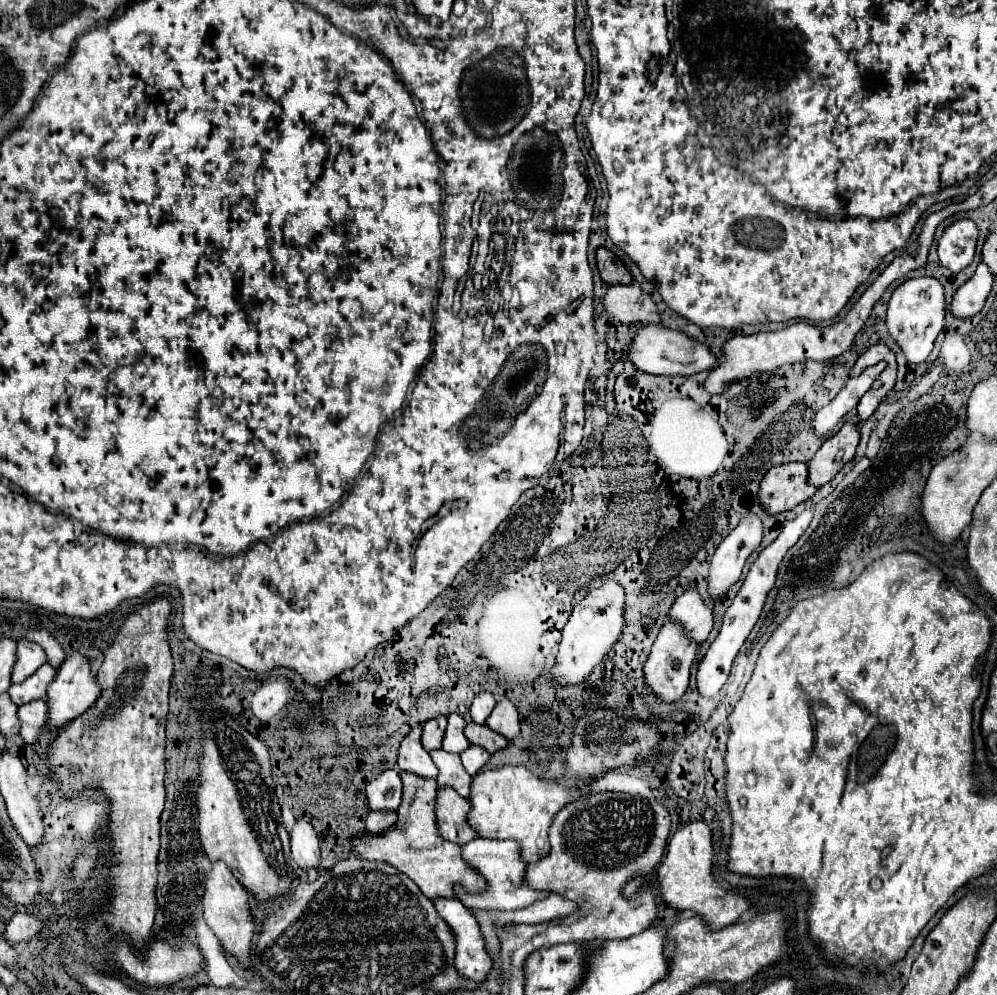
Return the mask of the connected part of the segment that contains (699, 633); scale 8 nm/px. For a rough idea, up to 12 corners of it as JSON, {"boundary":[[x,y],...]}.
{"boundary":[[685,590],[667,618],[689,638],[705,642],[713,628],[711,606],[697,590]]}

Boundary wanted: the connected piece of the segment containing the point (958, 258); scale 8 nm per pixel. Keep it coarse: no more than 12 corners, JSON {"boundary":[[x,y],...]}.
{"boundary":[[957,220],[945,228],[941,264],[961,272],[973,262],[977,224]]}

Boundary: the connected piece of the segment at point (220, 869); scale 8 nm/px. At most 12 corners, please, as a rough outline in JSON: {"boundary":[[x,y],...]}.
{"boundary":[[223,862],[207,874],[203,912],[223,948],[251,968],[249,894]]}

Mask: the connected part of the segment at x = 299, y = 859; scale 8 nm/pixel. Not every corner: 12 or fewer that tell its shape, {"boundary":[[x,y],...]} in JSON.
{"boundary":[[307,820],[291,832],[293,860],[303,870],[319,868],[319,838]]}

